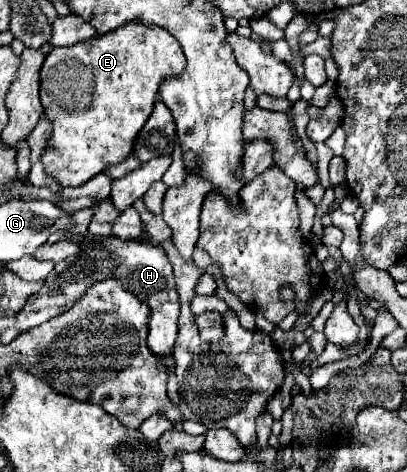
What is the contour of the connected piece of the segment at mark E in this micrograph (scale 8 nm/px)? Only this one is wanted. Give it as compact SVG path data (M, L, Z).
M139 22L125 24L115 32L71 48L53 48L41 68L41 104L53 124L51 148L41 158L45 172L57 178L61 186L81 186L105 168L129 158L139 130L153 112L161 82L181 74L181 70L185 70L185 54L179 42L167 30L149 28Z

